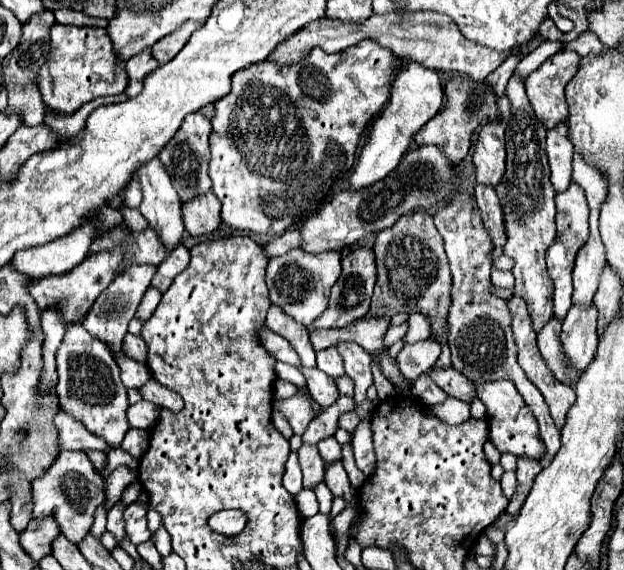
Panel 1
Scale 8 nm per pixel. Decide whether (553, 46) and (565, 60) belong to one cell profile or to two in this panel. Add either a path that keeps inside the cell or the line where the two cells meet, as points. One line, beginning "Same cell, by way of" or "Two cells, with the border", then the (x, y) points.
Two cells, with the border (525, 80), (548, 57), (559, 53), (561, 50)

